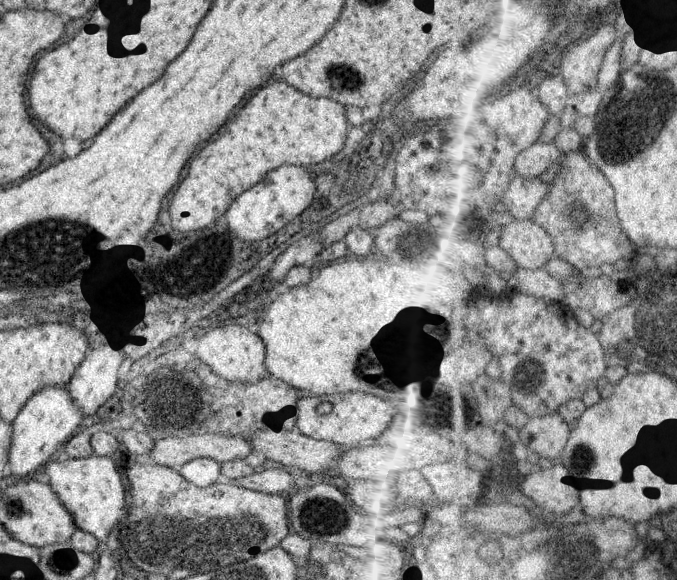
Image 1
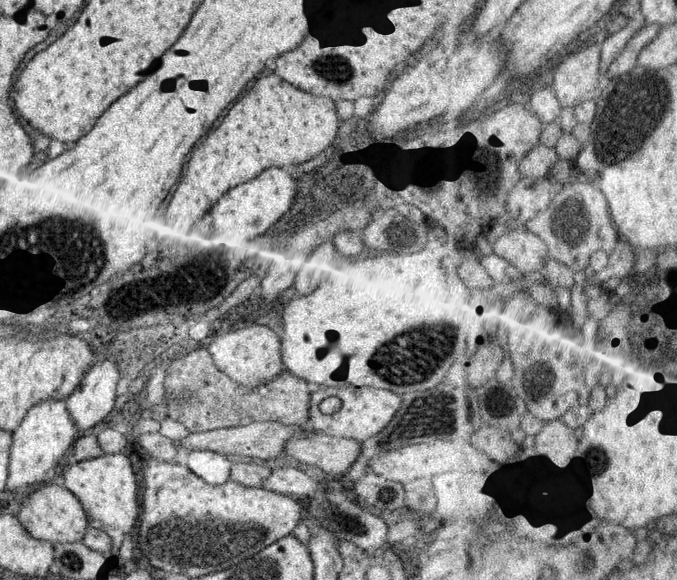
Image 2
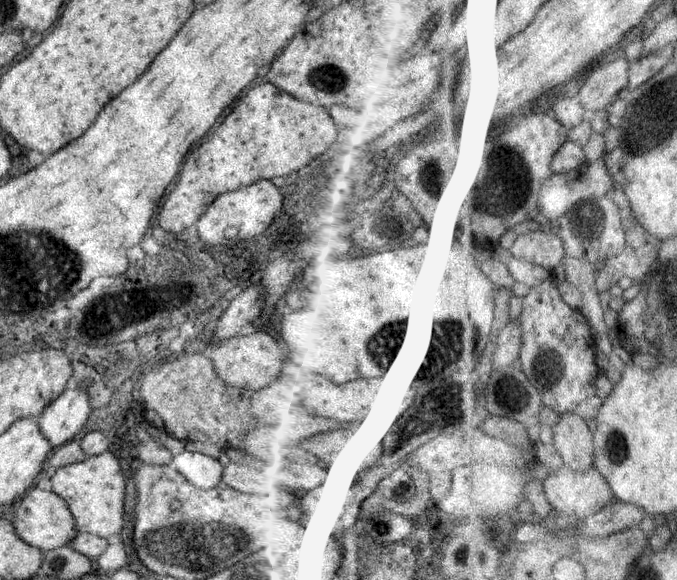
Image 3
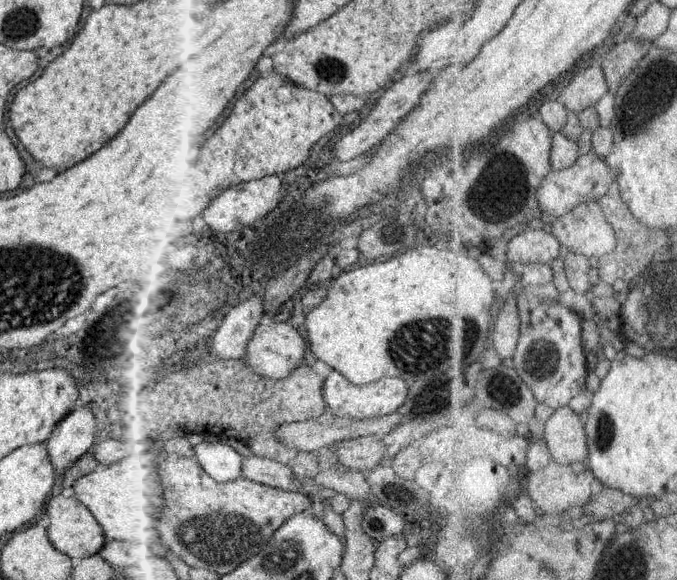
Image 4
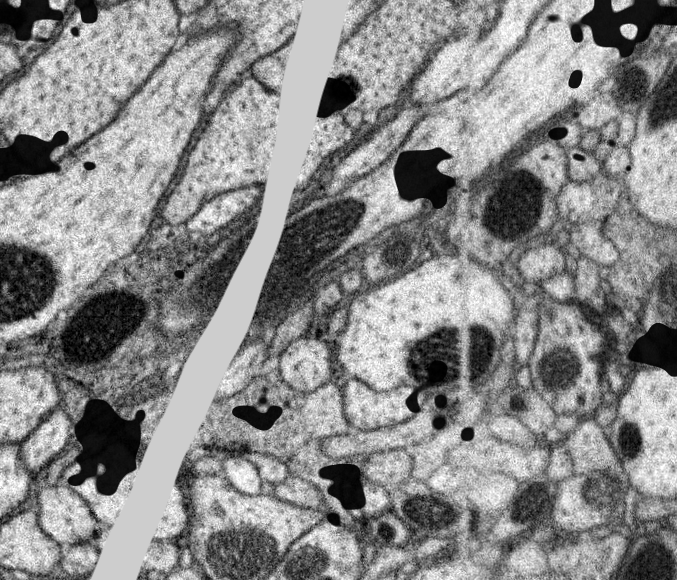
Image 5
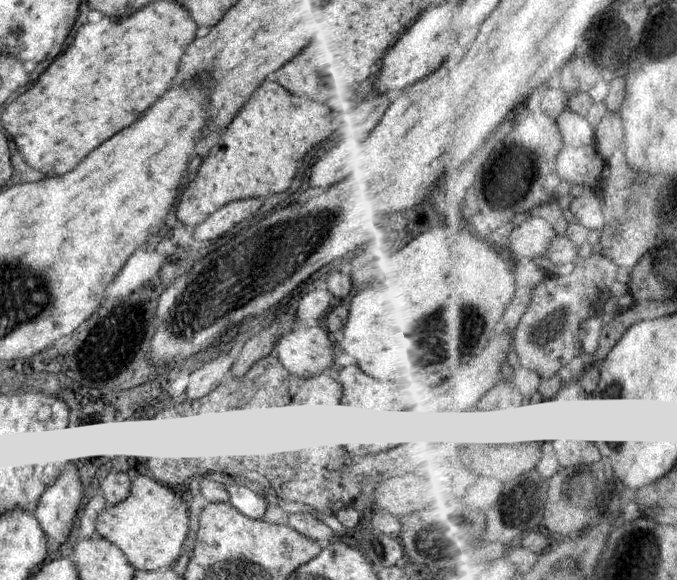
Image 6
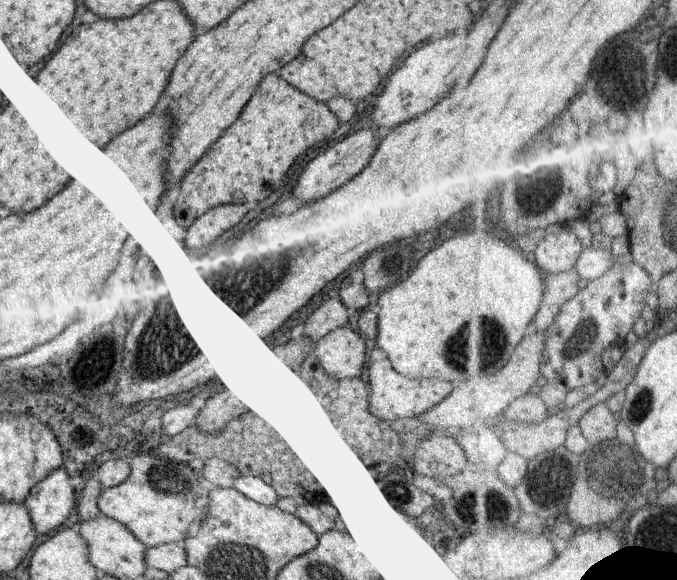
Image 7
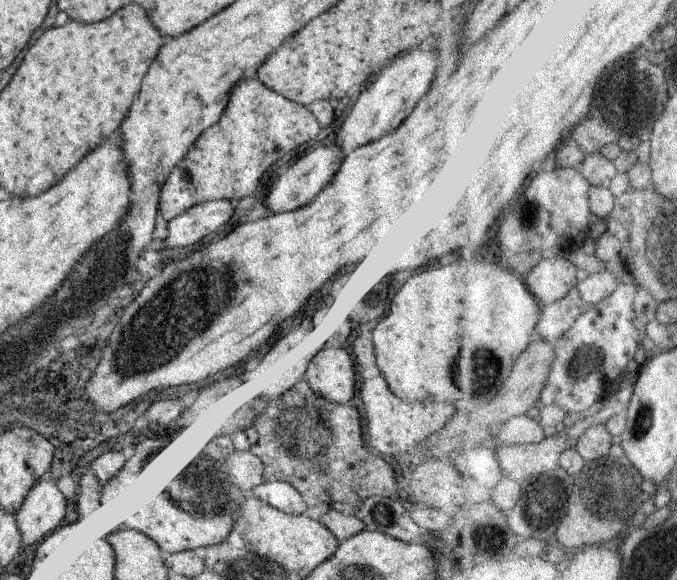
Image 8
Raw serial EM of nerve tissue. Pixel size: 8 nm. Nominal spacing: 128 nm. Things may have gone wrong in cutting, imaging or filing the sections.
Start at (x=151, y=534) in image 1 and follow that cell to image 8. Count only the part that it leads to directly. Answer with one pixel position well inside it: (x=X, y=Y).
(x=267, y=556)

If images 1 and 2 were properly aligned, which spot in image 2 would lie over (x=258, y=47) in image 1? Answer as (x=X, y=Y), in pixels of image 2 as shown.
(x=253, y=39)

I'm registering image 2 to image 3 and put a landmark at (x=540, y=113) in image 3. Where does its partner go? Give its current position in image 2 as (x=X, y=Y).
(x=518, y=114)

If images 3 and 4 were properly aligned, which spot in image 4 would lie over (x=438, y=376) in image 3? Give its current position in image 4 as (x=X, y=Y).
(x=426, y=372)

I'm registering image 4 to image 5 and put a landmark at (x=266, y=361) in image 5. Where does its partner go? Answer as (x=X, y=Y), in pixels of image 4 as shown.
(x=249, y=347)

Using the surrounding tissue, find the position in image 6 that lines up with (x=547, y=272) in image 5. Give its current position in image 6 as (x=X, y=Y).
(x=536, y=242)

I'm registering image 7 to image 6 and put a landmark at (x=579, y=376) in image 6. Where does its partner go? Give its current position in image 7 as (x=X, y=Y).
(x=599, y=396)

